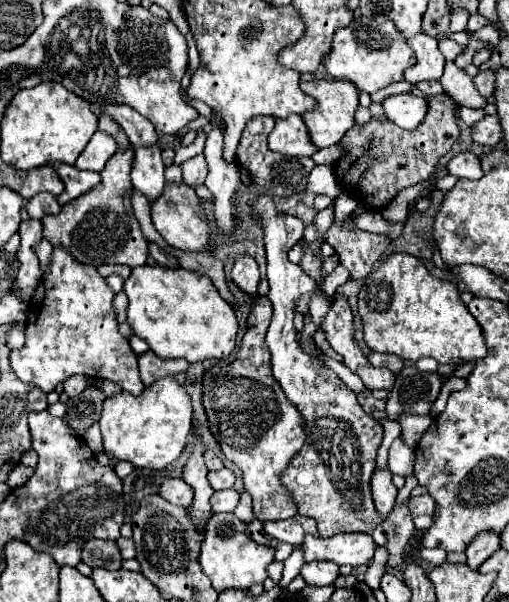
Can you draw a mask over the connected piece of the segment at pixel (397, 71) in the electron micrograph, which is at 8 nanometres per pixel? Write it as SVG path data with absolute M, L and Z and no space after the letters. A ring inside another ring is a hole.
M362 16L358 20L352 20L350 26L342 28L334 34L332 52L324 58L324 66L332 78L348 80L348 82L356 84L356 88L360 92L374 94L374 92L386 88L388 84L400 82L404 70L416 64L416 60L412 60L412 56L414 56L412 48L406 42L402 42L402 34L398 34L398 30L394 30L392 22L378 24L378 22Z

